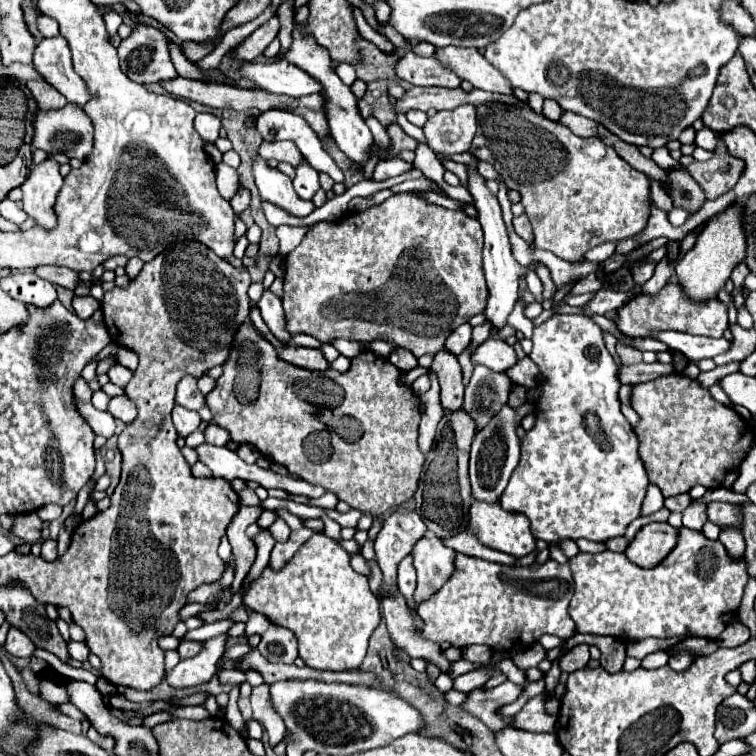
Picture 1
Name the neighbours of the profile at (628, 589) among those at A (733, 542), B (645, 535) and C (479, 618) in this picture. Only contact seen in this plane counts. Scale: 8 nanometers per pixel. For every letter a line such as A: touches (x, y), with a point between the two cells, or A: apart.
A: touches (727, 552)
B: touches (658, 563)
C: touches (573, 585)

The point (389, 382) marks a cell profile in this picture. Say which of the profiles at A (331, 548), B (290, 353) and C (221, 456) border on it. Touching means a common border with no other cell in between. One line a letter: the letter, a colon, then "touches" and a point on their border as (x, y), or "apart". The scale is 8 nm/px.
A: apart
B: touches (296, 365)
C: touches (308, 481)

